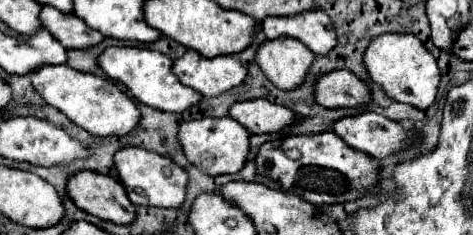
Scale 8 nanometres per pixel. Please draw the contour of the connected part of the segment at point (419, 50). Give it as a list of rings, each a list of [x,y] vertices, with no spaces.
[[[387,33],[377,37],[367,47],[363,61],[371,75],[371,81],[381,85],[383,91],[395,101],[413,105],[417,109],[427,109],[433,105],[441,81],[441,69],[437,67],[435,57],[425,49],[423,41],[419,41],[415,35]]]

